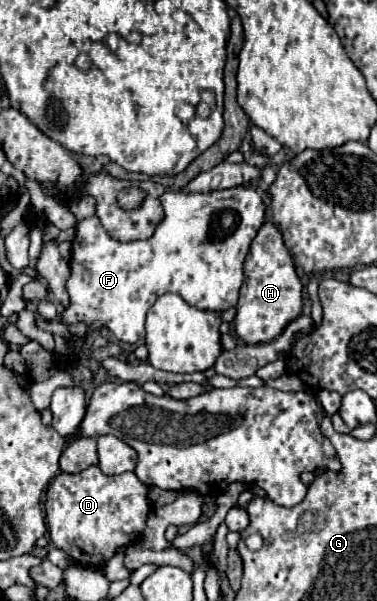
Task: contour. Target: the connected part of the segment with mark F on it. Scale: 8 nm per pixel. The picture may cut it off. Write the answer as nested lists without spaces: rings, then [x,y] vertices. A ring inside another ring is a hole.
[[[233,187],[209,193],[165,191],[159,197],[165,217],[157,225],[153,237],[141,241],[117,241],[107,235],[99,217],[87,217],[77,223],[77,233],[71,243],[71,275],[67,279],[69,307],[59,313],[61,323],[85,323],[85,339],[107,327],[119,341],[137,343],[145,337],[145,313],[163,293],[175,291],[189,305],[211,311],[227,311],[237,305],[243,283],[243,261],[265,221],[265,203],[251,187]]]

